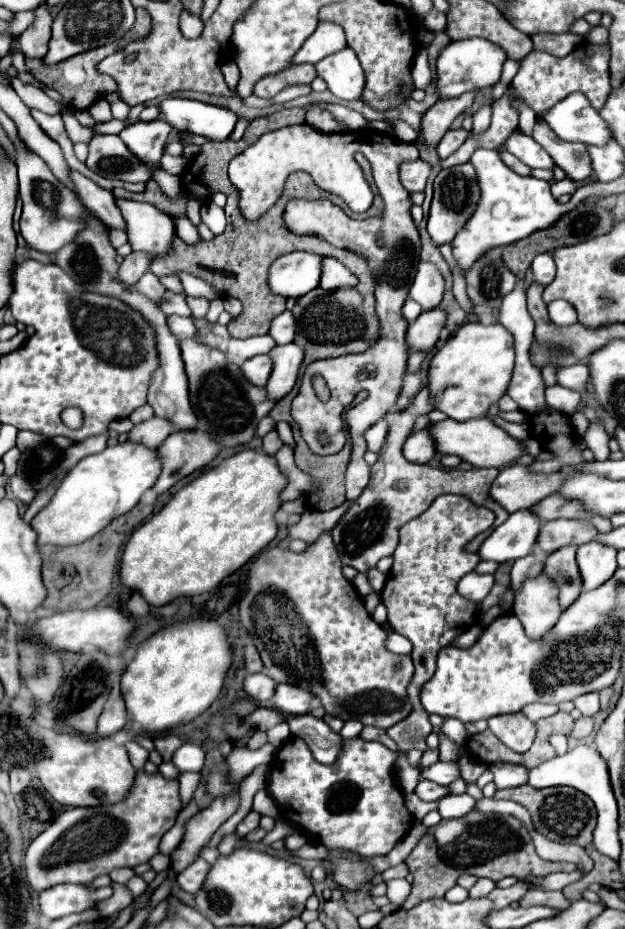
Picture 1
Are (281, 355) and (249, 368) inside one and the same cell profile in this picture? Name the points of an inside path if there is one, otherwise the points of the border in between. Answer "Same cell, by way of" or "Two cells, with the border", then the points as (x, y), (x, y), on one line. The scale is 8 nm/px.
Two cells, with the border (264, 388), (266, 387), (268, 378), (270, 377), (272, 371), (272, 361), (271, 358), (267, 355)

